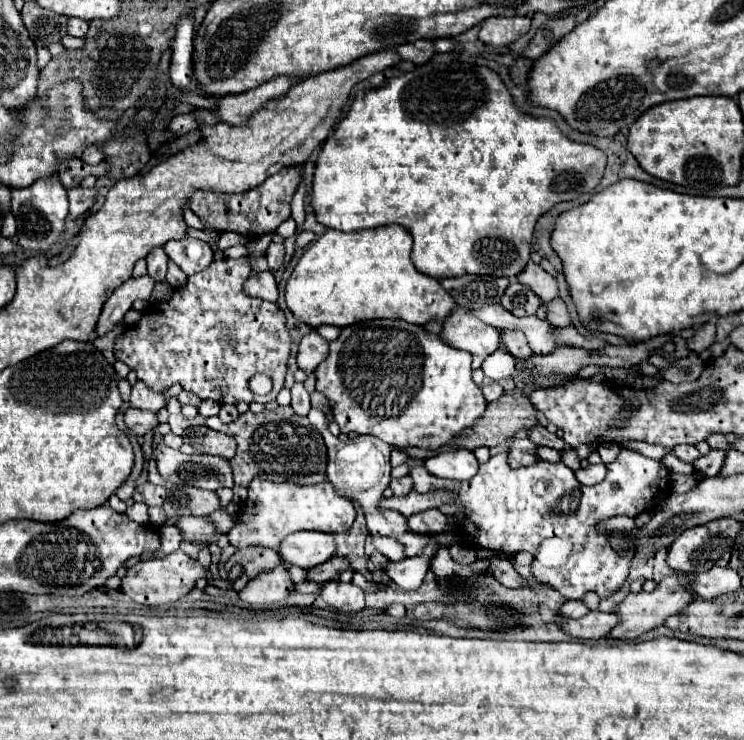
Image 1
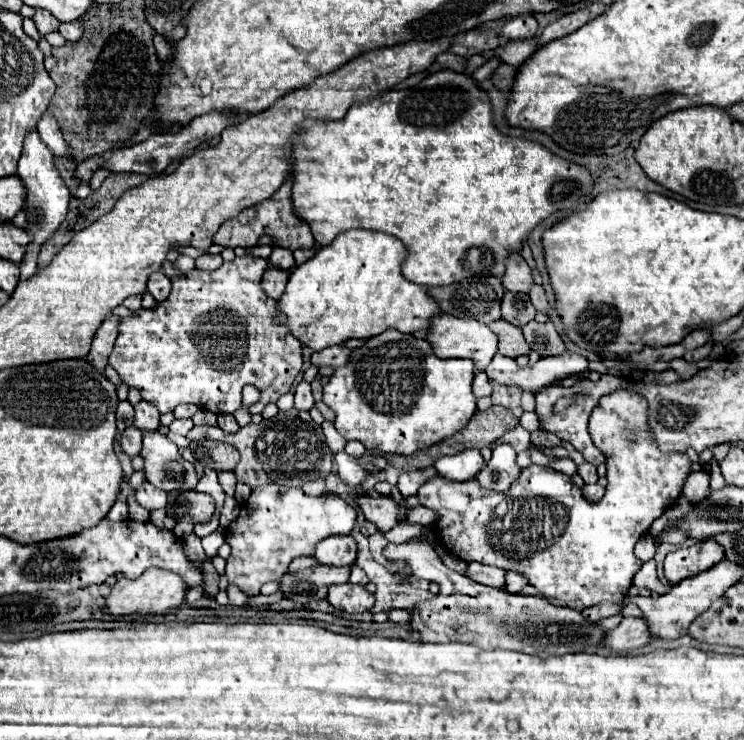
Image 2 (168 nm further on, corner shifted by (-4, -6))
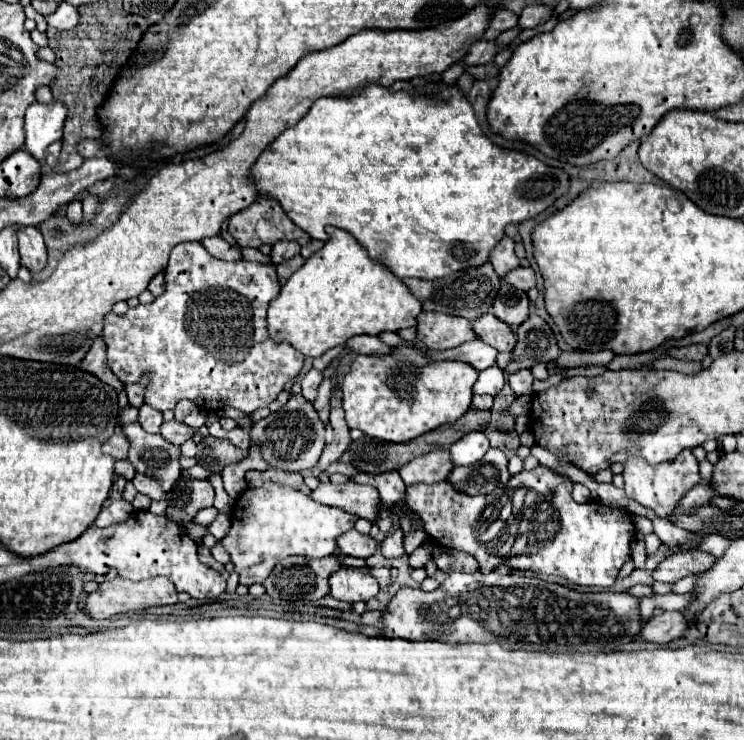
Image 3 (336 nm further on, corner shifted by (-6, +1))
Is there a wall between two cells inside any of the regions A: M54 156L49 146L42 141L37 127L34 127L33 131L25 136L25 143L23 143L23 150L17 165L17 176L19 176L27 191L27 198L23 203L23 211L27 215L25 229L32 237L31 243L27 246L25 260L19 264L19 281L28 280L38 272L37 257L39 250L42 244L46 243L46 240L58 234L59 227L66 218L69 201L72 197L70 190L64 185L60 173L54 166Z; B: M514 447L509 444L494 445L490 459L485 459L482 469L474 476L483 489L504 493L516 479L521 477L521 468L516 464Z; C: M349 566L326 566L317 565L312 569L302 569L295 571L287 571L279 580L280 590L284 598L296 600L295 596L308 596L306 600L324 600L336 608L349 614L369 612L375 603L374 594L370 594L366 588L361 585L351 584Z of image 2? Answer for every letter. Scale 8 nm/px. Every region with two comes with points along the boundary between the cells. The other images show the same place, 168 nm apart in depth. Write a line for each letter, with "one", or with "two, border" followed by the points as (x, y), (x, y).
A: one
B: one
C: two, border (347, 581), (330, 585), (327, 588), (327, 598)

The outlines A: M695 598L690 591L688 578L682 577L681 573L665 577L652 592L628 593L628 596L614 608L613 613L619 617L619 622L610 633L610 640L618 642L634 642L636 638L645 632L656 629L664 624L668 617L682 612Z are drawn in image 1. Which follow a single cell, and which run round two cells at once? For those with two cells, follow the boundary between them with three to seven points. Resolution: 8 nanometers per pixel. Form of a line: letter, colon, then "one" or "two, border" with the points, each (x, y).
A: one

